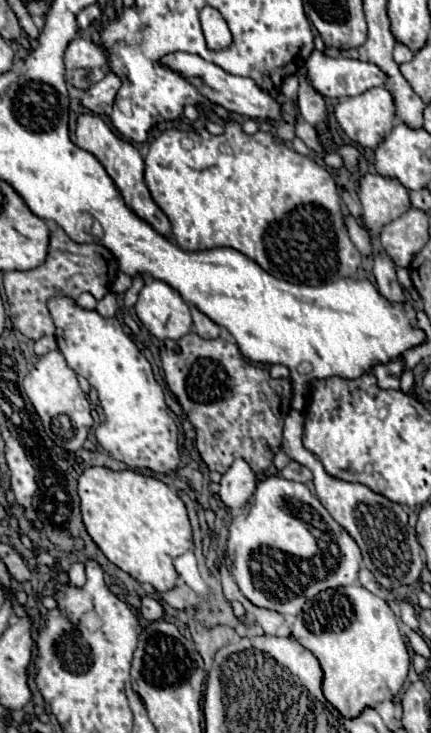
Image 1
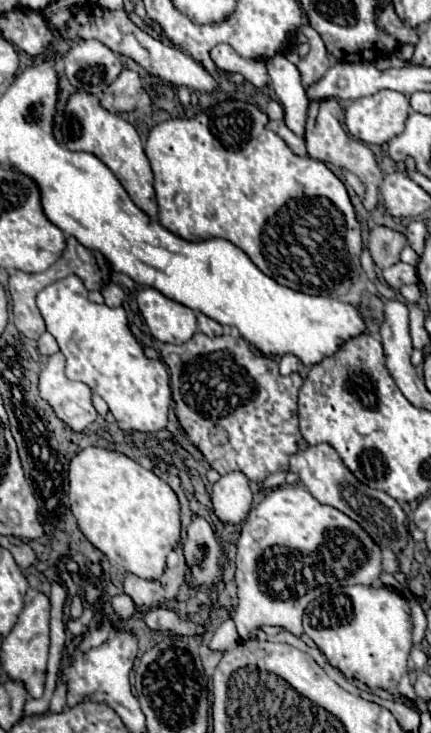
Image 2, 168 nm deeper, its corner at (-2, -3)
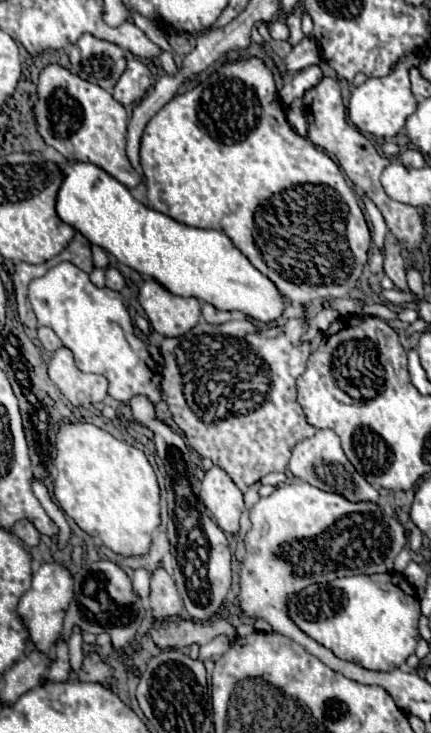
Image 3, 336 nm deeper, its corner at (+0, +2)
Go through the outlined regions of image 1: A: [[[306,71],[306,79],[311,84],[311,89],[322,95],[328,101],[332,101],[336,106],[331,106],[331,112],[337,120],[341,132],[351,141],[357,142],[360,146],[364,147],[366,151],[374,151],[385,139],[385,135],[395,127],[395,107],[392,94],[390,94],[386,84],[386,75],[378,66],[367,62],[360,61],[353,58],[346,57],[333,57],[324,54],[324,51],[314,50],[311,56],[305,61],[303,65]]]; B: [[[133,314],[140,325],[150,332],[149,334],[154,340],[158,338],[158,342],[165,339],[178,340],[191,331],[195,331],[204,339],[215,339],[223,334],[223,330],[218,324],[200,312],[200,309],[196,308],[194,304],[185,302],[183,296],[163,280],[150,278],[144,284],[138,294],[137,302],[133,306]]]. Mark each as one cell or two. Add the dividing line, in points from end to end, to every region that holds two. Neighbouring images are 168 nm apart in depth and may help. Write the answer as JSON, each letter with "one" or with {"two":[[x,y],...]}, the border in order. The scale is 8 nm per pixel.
{"A":{"two":[[384,86],[375,85],[356,95],[341,97],[335,100]]},"B":{"two":[[189,303],[188,308],[193,330]]}}

